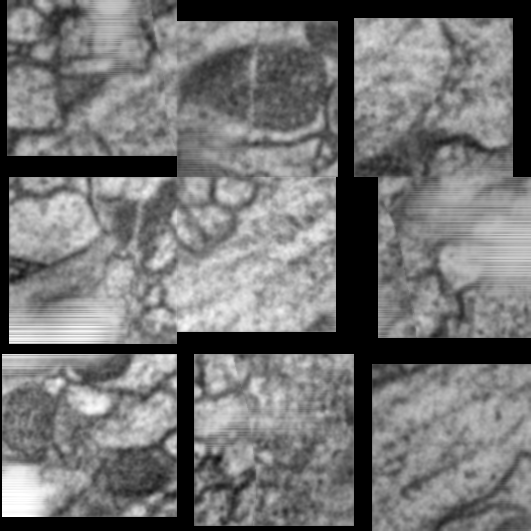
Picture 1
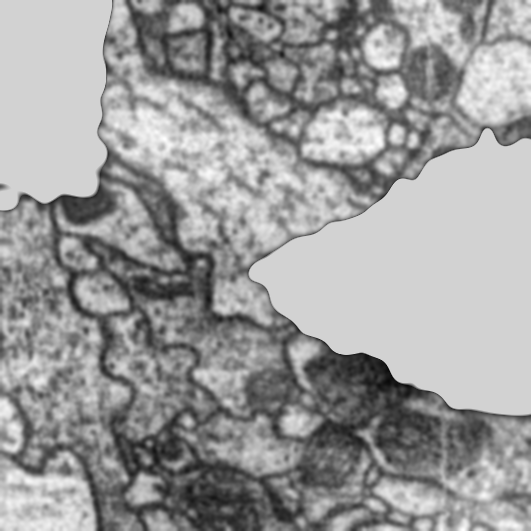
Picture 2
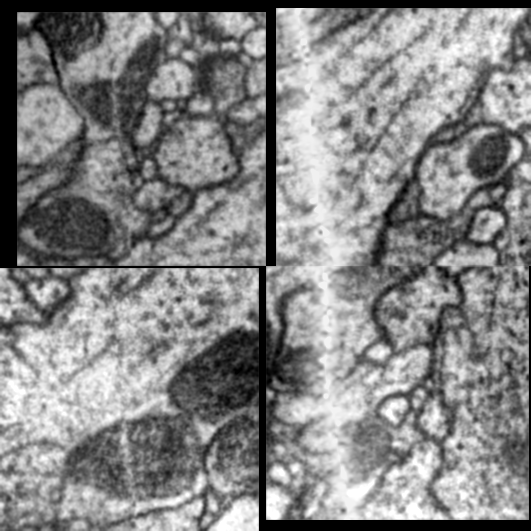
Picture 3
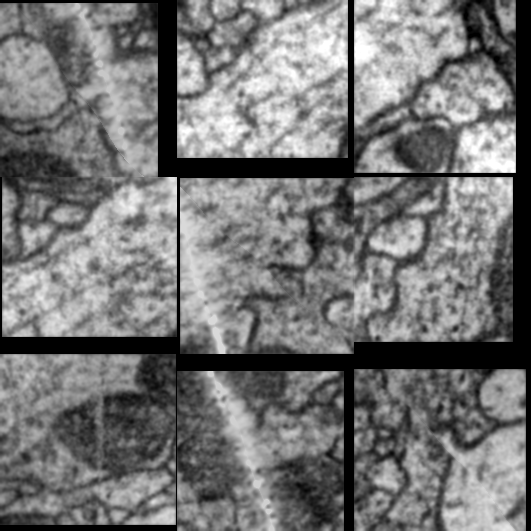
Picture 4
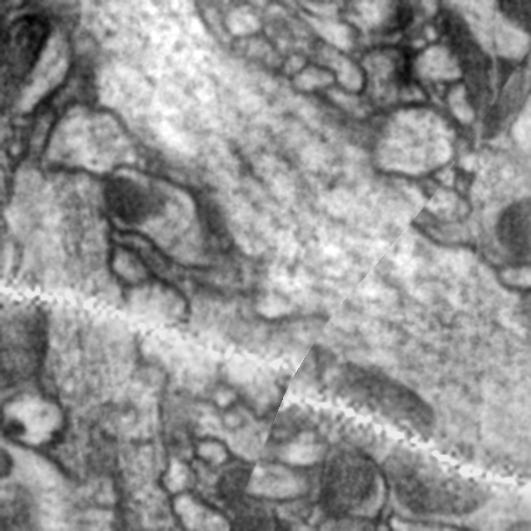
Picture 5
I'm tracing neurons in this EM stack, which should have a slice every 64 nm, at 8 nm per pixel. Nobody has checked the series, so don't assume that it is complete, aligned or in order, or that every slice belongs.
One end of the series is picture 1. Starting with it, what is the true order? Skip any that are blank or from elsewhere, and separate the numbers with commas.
1, 3, 5, 4, 2

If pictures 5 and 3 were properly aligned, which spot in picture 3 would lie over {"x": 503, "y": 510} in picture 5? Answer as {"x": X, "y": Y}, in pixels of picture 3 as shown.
{"x": 91, "y": 503}

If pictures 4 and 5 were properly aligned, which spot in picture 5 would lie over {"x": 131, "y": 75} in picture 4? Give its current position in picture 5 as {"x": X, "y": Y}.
{"x": 427, "y": 130}

